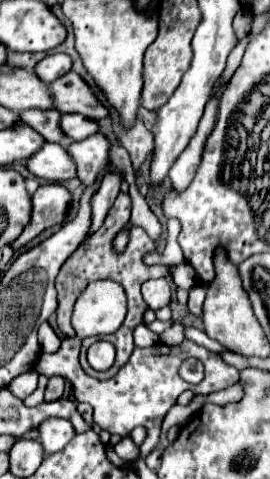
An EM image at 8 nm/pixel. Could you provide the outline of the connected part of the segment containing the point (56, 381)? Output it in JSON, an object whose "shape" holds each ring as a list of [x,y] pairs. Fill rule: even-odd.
{"shape":[[[52,377],[46,385],[46,393],[44,393],[44,399],[46,401],[54,401],[58,397],[62,397],[64,393],[64,379],[62,377]]]}

